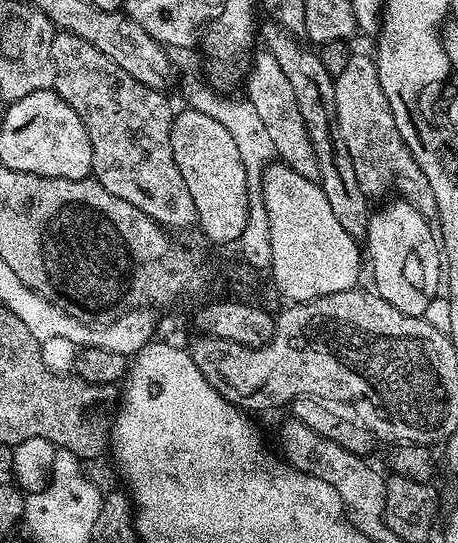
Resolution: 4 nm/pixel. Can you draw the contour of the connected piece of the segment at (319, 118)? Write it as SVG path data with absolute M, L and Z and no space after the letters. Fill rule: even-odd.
M264 22L258 28L259 39L264 39L263 47L278 62L282 74L286 74L290 82L290 90L294 90L294 99L298 102L298 114L302 114L302 122L310 134L310 146L314 146L314 158L318 162L320 189L326 194L326 202L330 202L330 211L342 225L342 230L360 242L368 234L368 217L370 215L370 197L362 194L362 186L358 186L358 174L354 174L354 162L350 162L350 150L346 150L346 142L342 142L342 134L338 130L334 90L336 81L333 73L311 52L311 47L303 48L295 40L293 33L280 24Z

